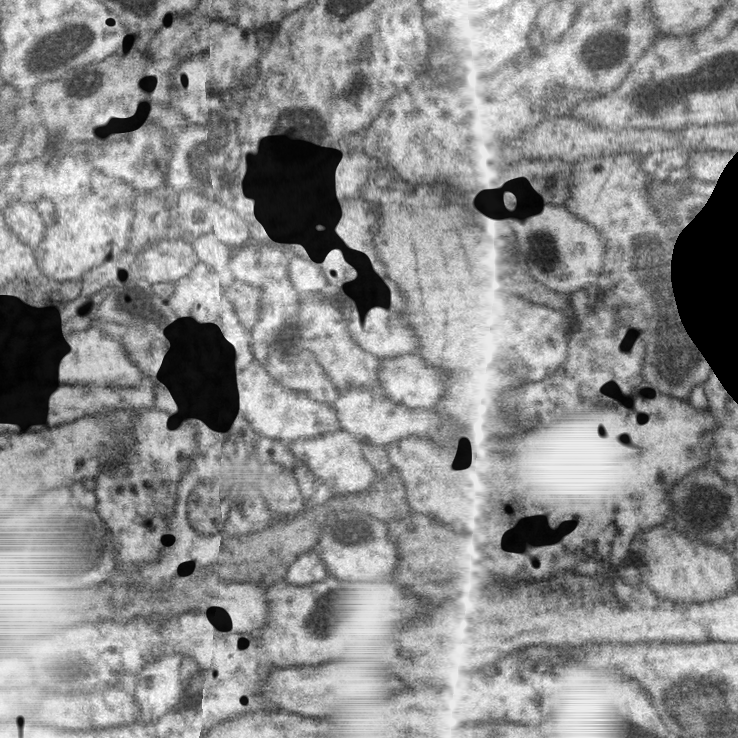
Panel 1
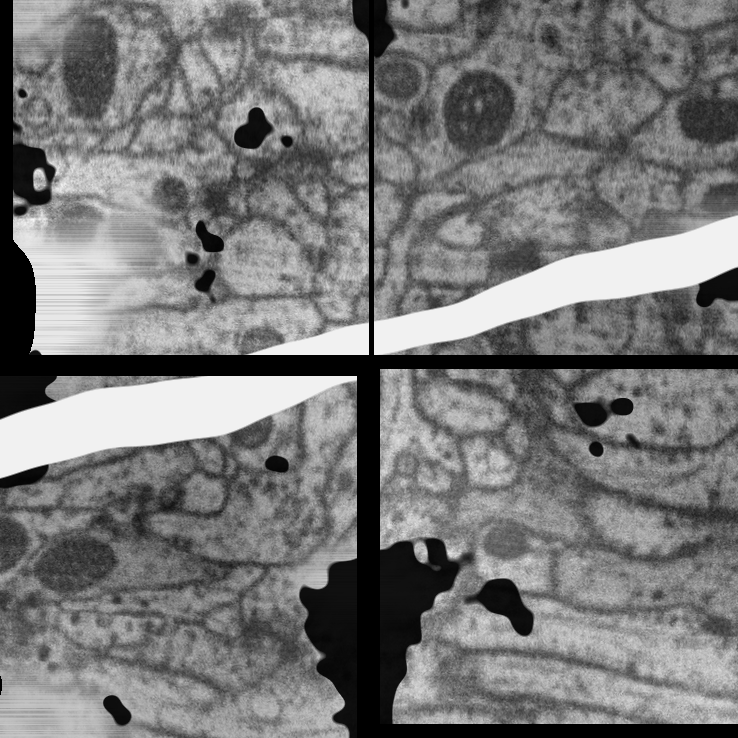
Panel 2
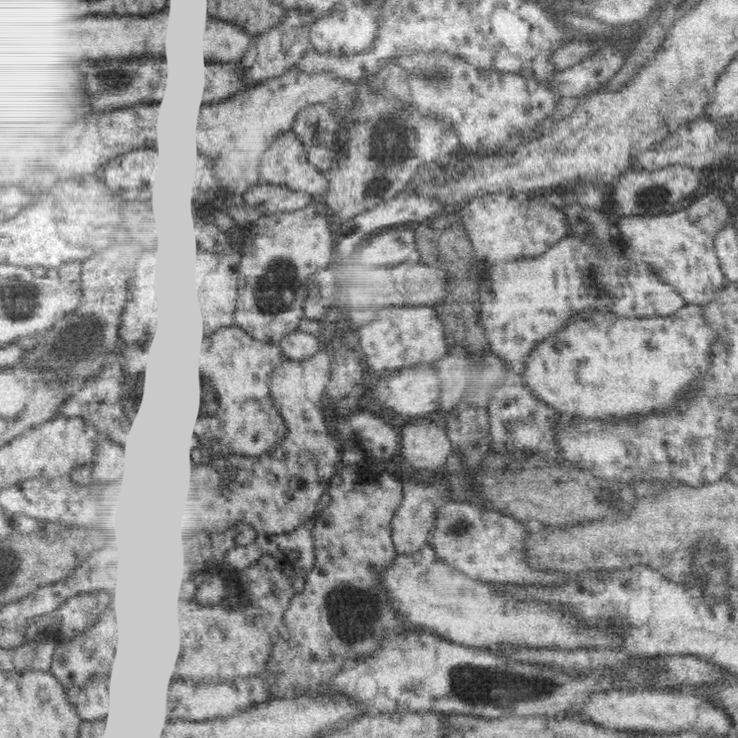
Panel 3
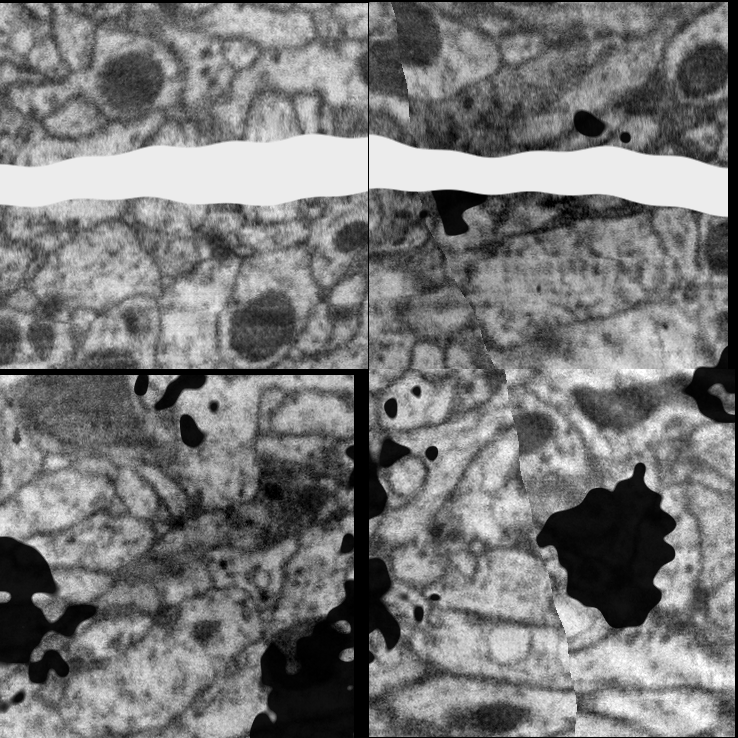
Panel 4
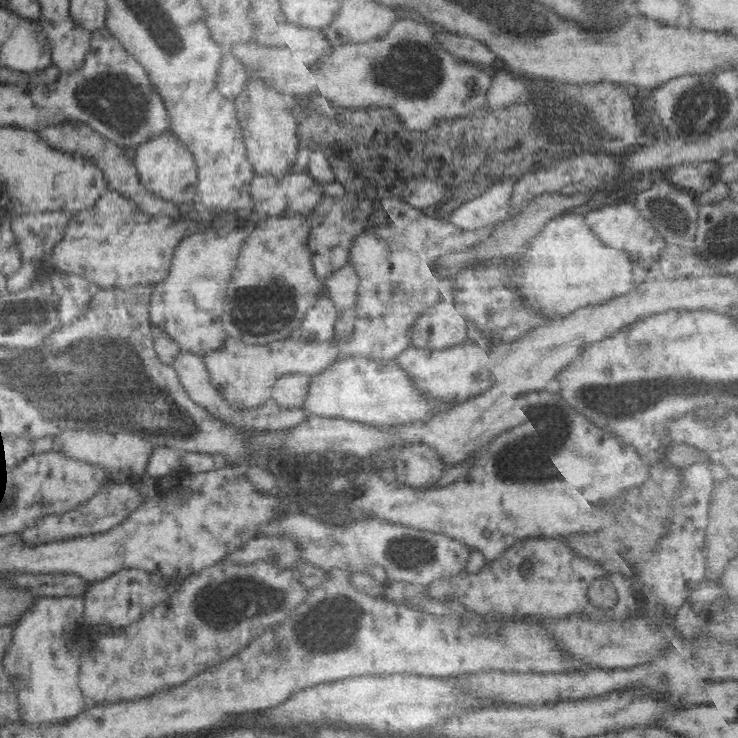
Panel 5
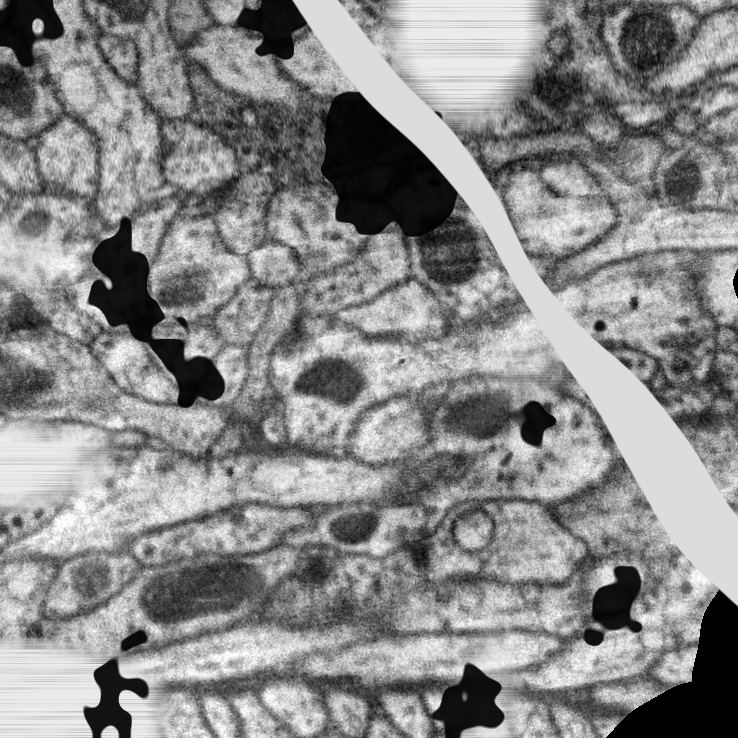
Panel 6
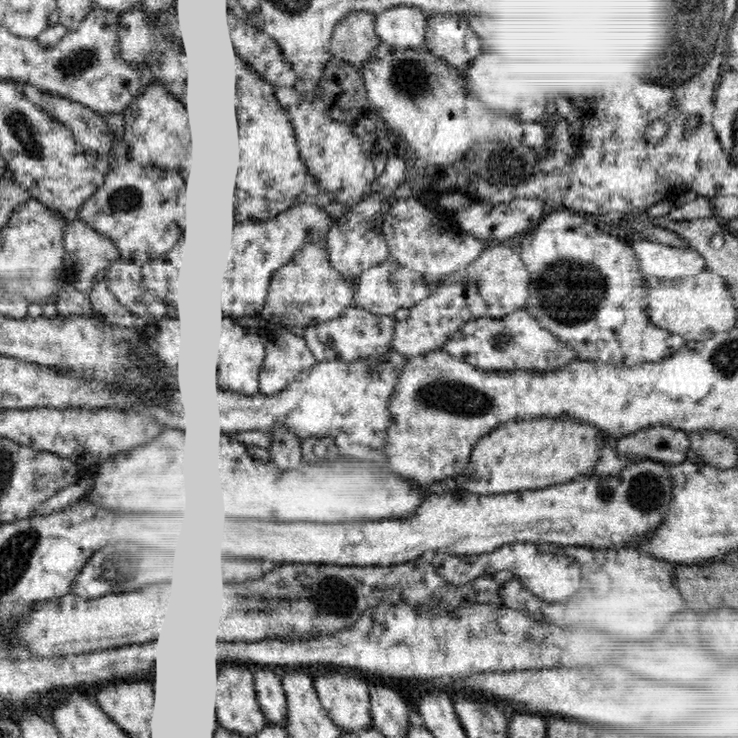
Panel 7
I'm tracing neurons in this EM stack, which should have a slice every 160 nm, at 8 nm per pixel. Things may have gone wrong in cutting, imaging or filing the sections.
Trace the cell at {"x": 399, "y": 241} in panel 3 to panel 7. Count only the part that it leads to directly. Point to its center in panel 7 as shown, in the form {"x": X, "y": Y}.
{"x": 380, "y": 291}

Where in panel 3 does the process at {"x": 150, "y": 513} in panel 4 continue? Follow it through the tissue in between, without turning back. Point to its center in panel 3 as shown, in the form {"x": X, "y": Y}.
{"x": 110, "y": 463}

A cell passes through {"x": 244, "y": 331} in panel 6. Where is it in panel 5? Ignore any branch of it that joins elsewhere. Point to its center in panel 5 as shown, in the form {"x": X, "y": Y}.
{"x": 319, "y": 325}

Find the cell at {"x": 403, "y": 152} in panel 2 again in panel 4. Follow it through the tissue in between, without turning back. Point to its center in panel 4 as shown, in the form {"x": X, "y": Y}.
{"x": 272, "y": 133}

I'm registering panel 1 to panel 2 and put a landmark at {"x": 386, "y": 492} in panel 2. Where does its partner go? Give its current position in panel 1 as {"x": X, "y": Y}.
{"x": 239, "y": 504}

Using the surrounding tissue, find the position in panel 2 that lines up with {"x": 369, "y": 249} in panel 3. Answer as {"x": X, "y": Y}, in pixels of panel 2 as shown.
{"x": 435, "y": 230}

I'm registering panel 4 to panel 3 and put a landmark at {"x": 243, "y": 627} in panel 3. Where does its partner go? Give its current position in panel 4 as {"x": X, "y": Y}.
{"x": 188, "y": 668}

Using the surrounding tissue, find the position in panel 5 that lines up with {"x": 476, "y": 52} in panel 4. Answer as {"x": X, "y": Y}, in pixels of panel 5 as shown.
{"x": 483, "y": 81}

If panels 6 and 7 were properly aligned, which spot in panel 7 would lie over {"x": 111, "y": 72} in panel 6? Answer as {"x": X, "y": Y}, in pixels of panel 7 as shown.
{"x": 263, "y": 67}

